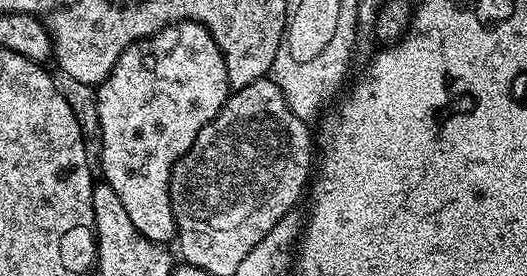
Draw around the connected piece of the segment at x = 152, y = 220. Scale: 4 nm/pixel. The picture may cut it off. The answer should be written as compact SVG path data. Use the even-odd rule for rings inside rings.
M179 20L176 24L158 30L158 34L154 34L146 40L140 40L136 44L131 44L120 55L118 62L114 62L114 70L110 70L108 77L96 88L96 105L98 106L98 122L100 123L98 141L100 140L100 168L104 171L103 183L108 184L114 190L114 194L118 194L123 208L126 209L126 215L130 217L130 222L134 222L138 234L150 238L150 242L168 246L175 241L176 223L174 222L174 210L170 206L170 174L174 170L178 158L182 158L182 154L186 154L186 150L190 150L190 146L194 146L194 138L198 138L198 130L202 130L202 126L206 126L206 122L210 122L220 113L222 106L228 101L229 95L230 85L222 54L214 42L214 38L208 32L208 28L196 20Z

